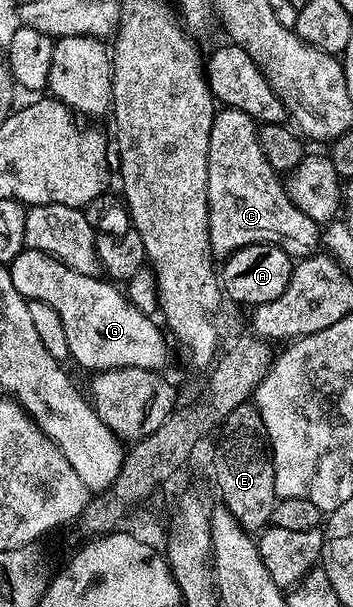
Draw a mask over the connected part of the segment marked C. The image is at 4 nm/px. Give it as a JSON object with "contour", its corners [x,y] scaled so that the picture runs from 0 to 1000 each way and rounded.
{"contour":[[[629,176],[606,189],[586,234],[586,339],[592,341],[592,410],[606,423],[652,422],[666,412],[714,402],[776,402],[833,425],[881,422],[901,414],[915,386],[904,369],[864,356],[819,325],[799,292],[756,267],[734,234],[731,199],[674,178]]]}

